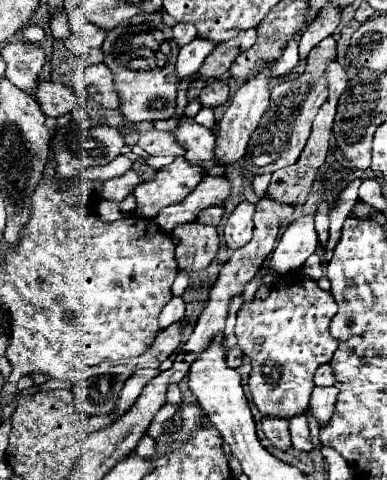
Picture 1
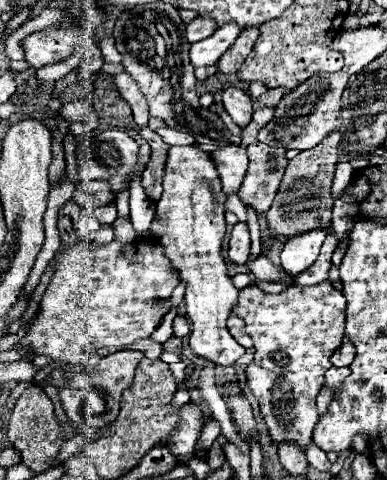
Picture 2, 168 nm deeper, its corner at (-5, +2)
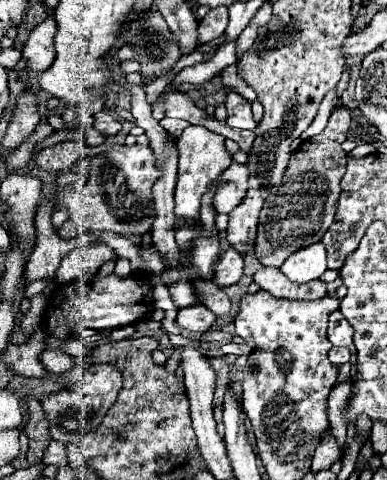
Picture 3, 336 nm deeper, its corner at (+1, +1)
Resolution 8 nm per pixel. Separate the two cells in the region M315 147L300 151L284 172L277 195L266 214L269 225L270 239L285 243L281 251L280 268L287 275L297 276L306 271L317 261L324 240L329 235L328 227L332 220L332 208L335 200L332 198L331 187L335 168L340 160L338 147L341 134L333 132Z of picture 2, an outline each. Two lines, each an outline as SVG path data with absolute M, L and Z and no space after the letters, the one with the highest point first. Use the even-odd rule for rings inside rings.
M333 132L315 147L300 151L292 160L288 160L288 166L284 172L277 195L266 214L269 225L270 239L288 243L289 239L301 236L306 232L323 231L328 229L332 220L332 208L335 200L332 198L331 187L335 174L335 168L340 160L338 147L341 134Z
M326 229L306 232L301 236L295 236L295 239L289 239L281 251L280 268L291 277L308 270L317 261L322 244L328 235L329 231Z

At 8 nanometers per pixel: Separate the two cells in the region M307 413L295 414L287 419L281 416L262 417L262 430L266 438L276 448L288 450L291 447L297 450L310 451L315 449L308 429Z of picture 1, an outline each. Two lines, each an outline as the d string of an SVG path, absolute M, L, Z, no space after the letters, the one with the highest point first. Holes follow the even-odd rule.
M307 413L295 414L289 419L289 432L292 447L297 450L310 451L315 449L311 440L310 430L308 429Z
M281 416L262 417L262 430L276 448L286 451L292 447L289 419Z

